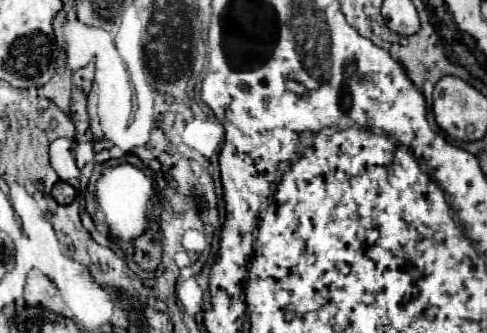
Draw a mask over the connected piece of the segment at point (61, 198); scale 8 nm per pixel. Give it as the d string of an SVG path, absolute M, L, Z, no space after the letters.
M56 182L52 188L52 196L58 204L72 204L76 198L76 190L68 182Z

